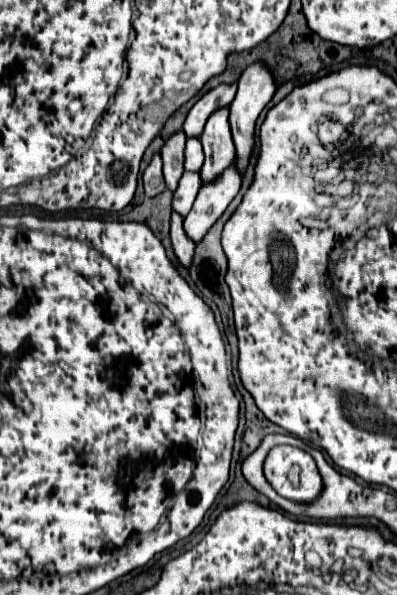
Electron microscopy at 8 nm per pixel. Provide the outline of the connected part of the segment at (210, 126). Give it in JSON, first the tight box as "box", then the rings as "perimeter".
{"box":[200,107,236,183],"perimeter":[[[220,107],[220,111],[214,111],[200,135],[200,141],[204,145],[204,167],[202,167],[202,183],[216,179],[226,167],[230,167],[236,151],[230,135],[228,125],[228,107]]]}

